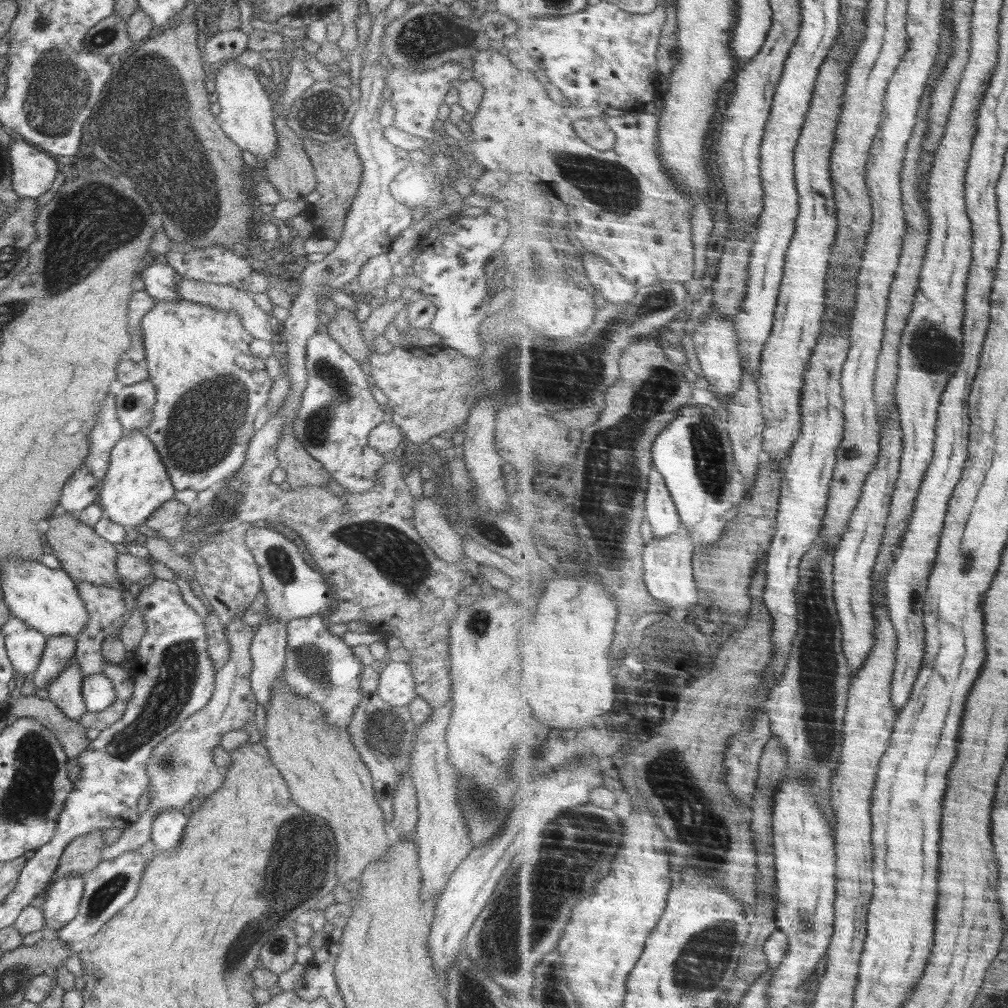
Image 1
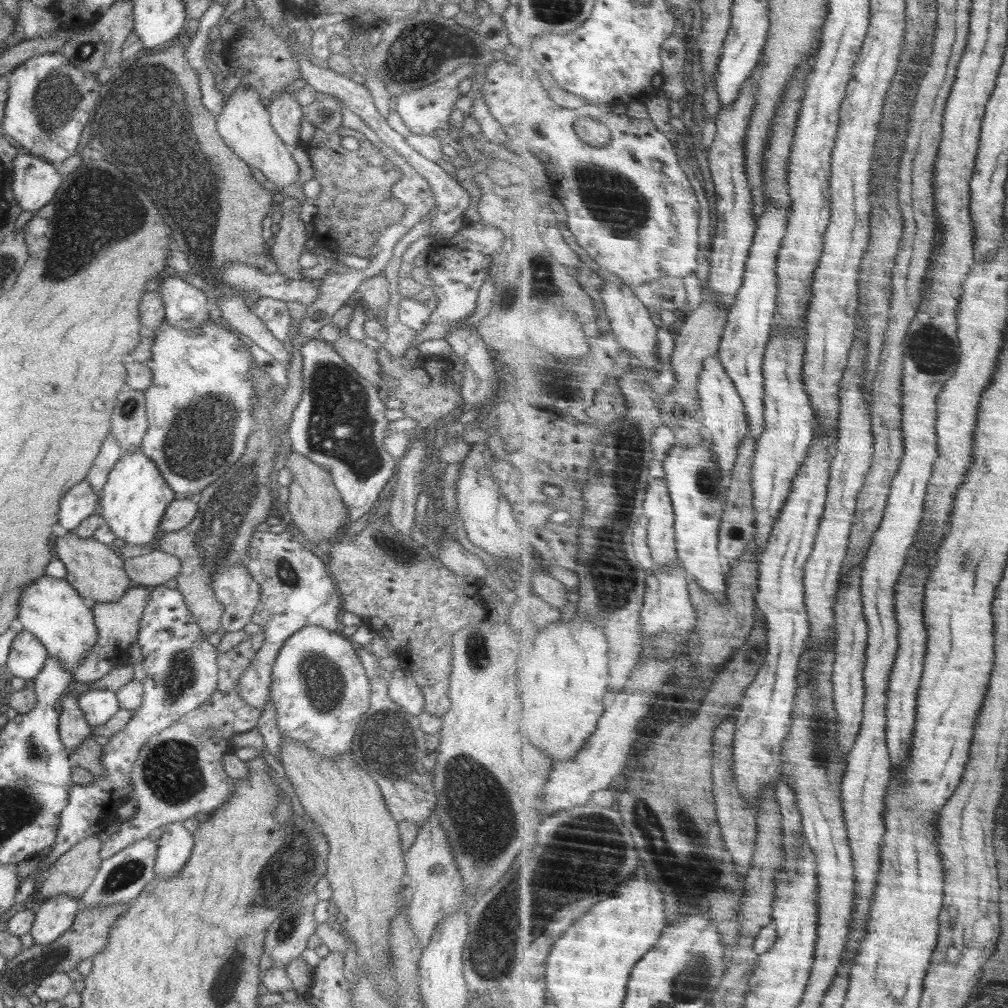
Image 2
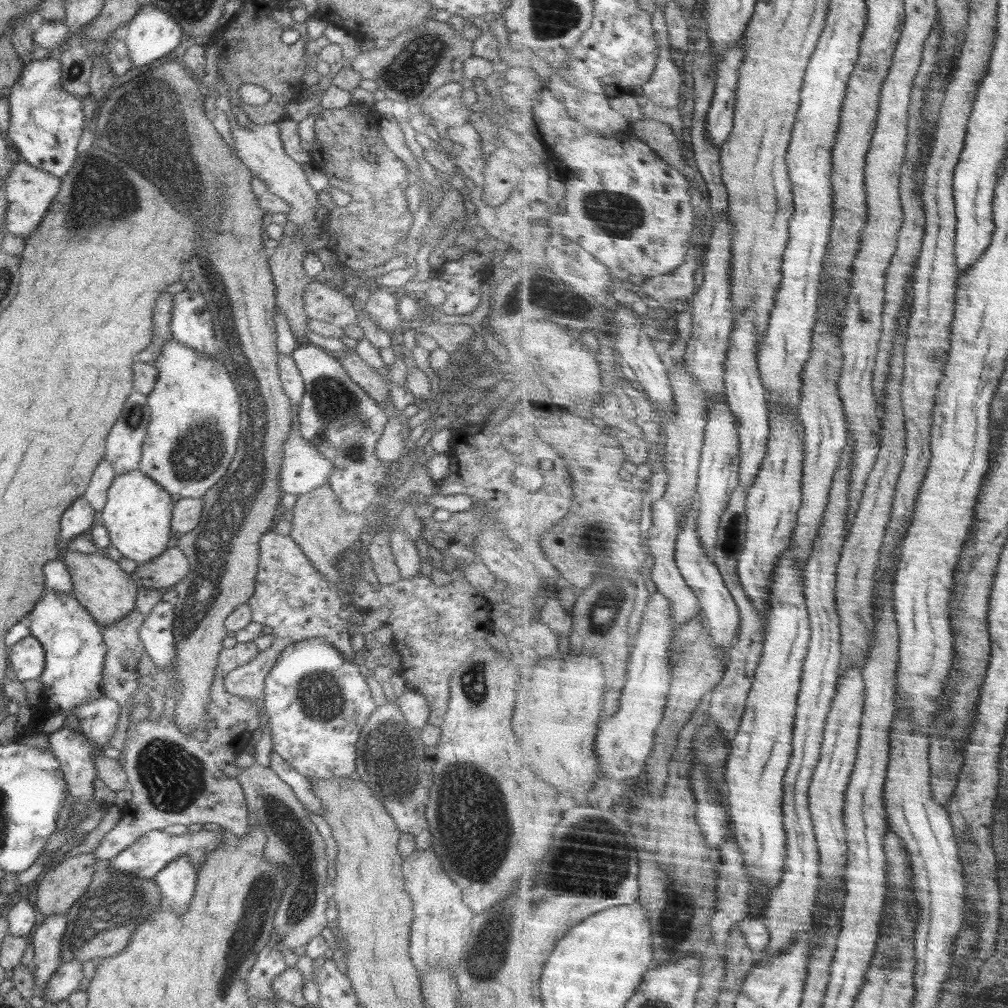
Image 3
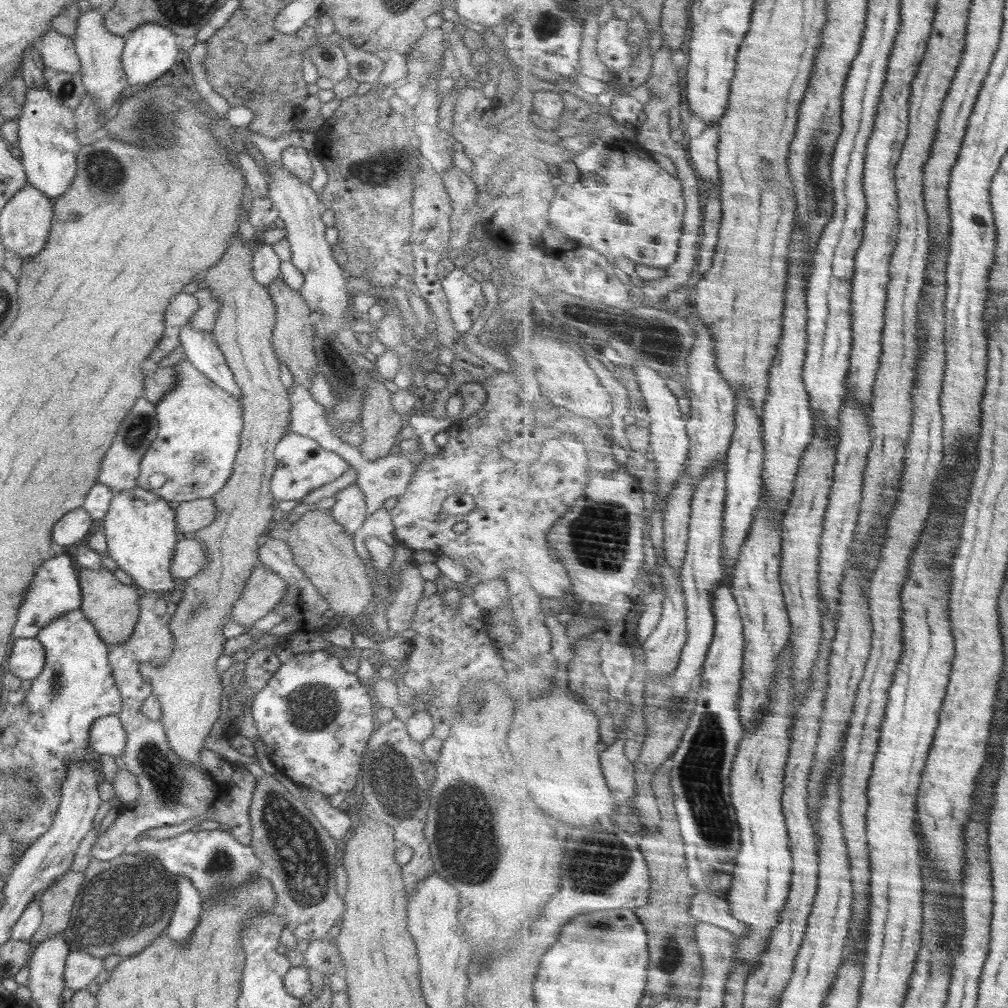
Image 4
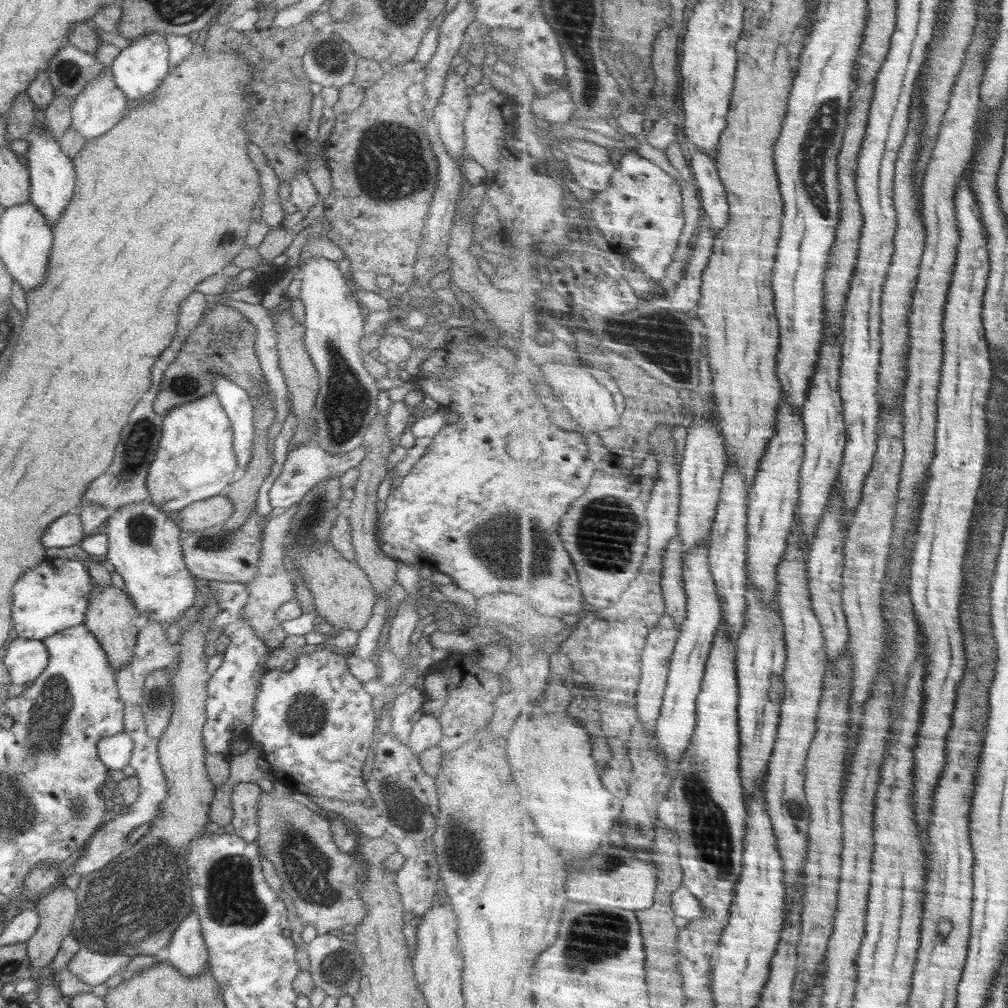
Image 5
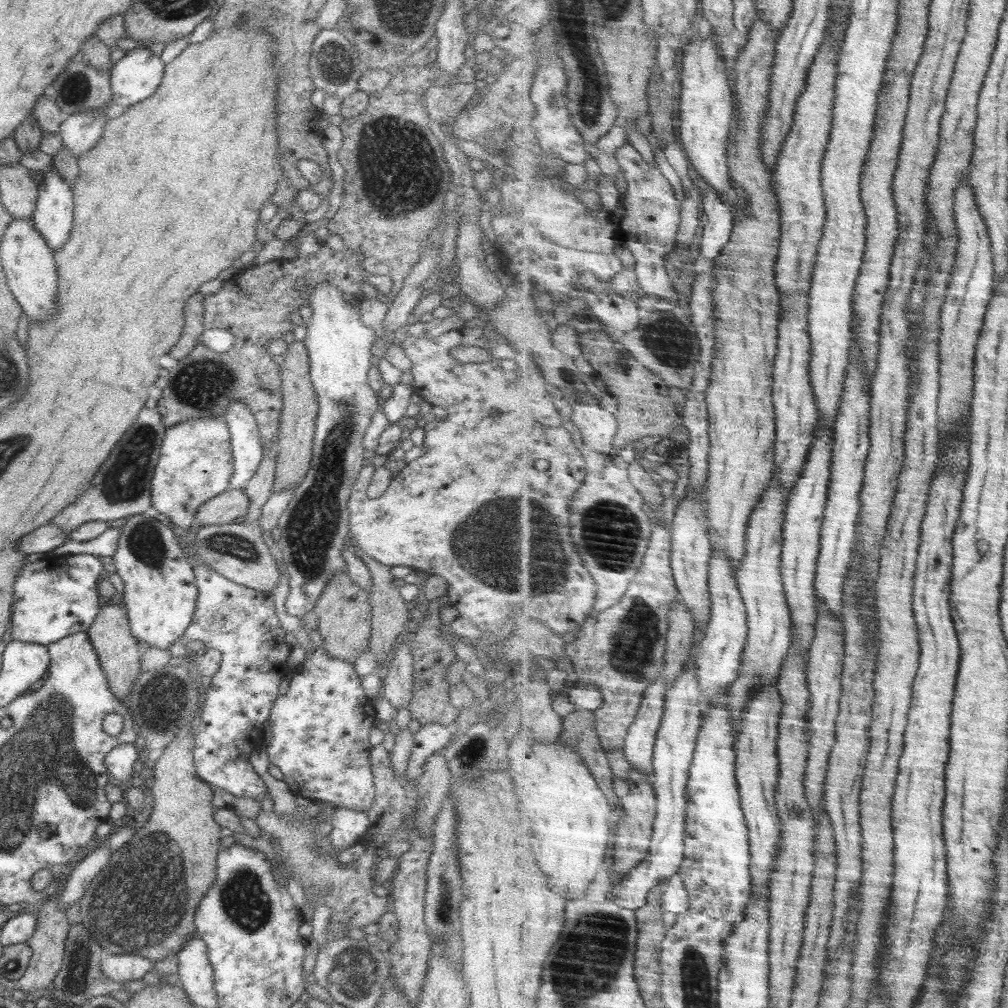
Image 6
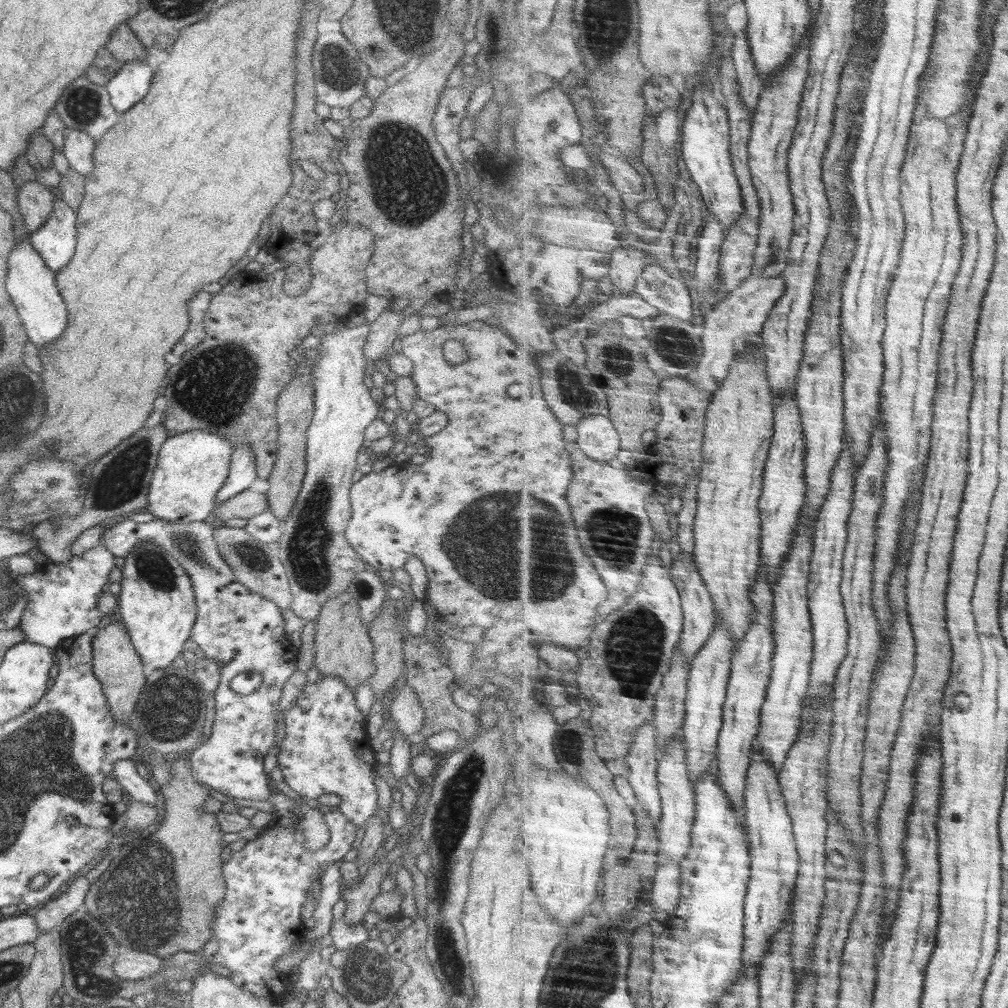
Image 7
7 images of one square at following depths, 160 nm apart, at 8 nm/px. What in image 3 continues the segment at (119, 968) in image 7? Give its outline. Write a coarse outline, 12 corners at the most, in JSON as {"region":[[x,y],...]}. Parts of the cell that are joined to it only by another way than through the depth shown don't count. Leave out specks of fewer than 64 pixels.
{"region":[[65,962],[50,977],[45,1002],[56,1005],[78,990],[82,962]]}

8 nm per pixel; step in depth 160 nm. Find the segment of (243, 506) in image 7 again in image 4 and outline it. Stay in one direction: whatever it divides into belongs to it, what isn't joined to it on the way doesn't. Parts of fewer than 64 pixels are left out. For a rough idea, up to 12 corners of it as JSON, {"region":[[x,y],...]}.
{"region":[[211,498],[184,501],[175,510],[179,533],[214,522]]}

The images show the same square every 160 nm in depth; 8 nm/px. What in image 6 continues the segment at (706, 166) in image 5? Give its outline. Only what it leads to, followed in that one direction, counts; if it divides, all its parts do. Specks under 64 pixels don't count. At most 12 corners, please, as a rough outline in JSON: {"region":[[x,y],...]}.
{"region":[[705,184],[708,224],[701,259],[710,265],[734,233],[734,209]]}

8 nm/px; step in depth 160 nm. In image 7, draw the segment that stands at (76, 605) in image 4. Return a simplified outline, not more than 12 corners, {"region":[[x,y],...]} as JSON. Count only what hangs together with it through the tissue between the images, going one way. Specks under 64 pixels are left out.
{"region":[[99,542],[13,575],[26,641],[92,633],[114,556]]}

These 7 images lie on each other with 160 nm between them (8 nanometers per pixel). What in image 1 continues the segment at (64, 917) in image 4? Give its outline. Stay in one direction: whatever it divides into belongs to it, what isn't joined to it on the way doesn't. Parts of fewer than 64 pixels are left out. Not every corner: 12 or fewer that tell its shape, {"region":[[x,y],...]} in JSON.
{"region":[[100,829],[63,850],[55,878],[82,877],[101,861]]}

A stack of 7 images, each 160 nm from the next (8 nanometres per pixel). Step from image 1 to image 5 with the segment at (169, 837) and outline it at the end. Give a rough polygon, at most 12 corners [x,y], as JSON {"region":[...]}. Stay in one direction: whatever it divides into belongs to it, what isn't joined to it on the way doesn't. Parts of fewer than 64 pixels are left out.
{"region":[[194,911],[175,928],[163,955],[189,977],[208,969]]}

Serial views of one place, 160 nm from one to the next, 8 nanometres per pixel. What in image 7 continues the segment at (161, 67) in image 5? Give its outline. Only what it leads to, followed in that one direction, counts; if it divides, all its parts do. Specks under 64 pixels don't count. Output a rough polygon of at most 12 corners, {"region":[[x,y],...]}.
{"region":[[134,59],[105,84],[118,112],[149,91],[155,66]]}

